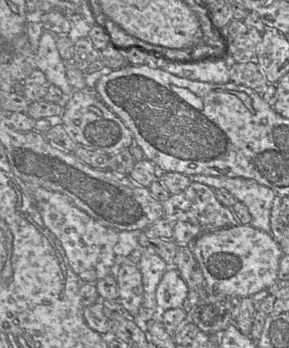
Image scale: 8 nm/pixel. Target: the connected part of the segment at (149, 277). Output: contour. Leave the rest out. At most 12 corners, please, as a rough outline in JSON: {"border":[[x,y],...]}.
{"border":[[143,248],[137,264],[143,279],[144,307],[161,321],[156,289],[170,268],[153,250]]}

